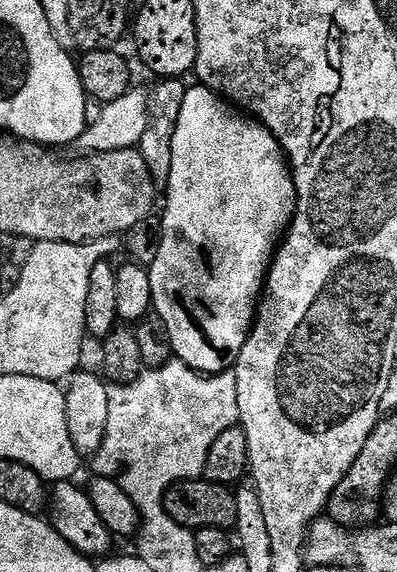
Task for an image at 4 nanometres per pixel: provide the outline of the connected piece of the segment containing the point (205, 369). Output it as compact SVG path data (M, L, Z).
M196 82L185 91L180 113L176 119L176 129L172 135L172 161L170 162L170 178L166 185L168 201L162 211L162 234L158 246L158 258L148 268L152 306L159 323L167 332L175 359L181 360L187 368L193 368L206 376L217 376L235 369L238 354L242 354L242 346L246 346L248 333L252 331L258 311L258 301L263 293L268 269L272 266L274 253L288 231L292 217L296 215L296 183L292 181L290 165L269 128L247 115L241 114L229 101L217 92L212 92L203 84Z

